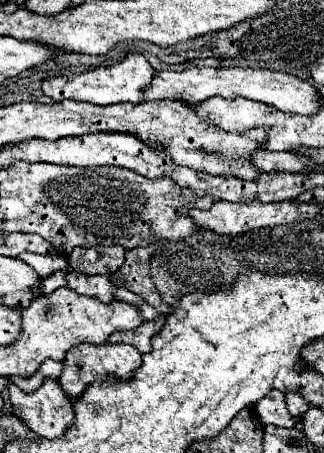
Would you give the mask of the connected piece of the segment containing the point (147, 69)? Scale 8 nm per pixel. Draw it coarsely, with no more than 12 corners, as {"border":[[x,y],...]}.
{"border":[[141,53],[43,81],[55,101],[141,103],[155,77]]}

